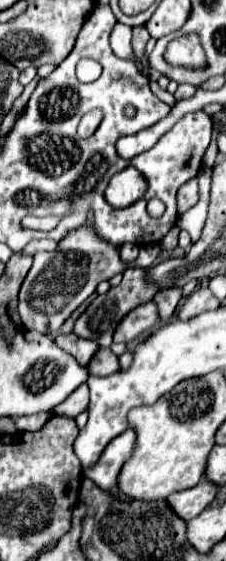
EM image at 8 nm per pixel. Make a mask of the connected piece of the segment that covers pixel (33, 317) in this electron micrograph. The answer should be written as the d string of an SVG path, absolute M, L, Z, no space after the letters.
M89 219L87 225L81 225L69 231L51 253L37 253L33 267L29 269L17 299L17 311L21 315L23 327L29 331L39 331L45 335L55 335L63 321L97 289L99 281L111 279L117 273L123 273L129 267L149 269L161 253L161 245L143 245L139 257L133 263L127 263L119 255L119 247L101 239L97 229Z

